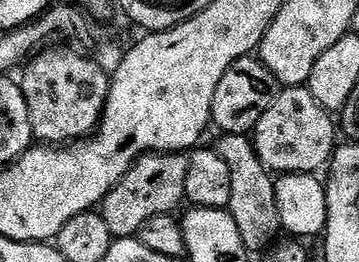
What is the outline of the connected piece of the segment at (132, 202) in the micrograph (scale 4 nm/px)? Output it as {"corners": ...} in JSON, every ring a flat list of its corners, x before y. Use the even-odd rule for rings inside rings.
{"corners":[[175,151,142,155,137,164,109,191,108,197,99,204,99,213,107,221,114,240,140,236,141,230,151,217,172,215,180,203,186,202,189,155]]}

